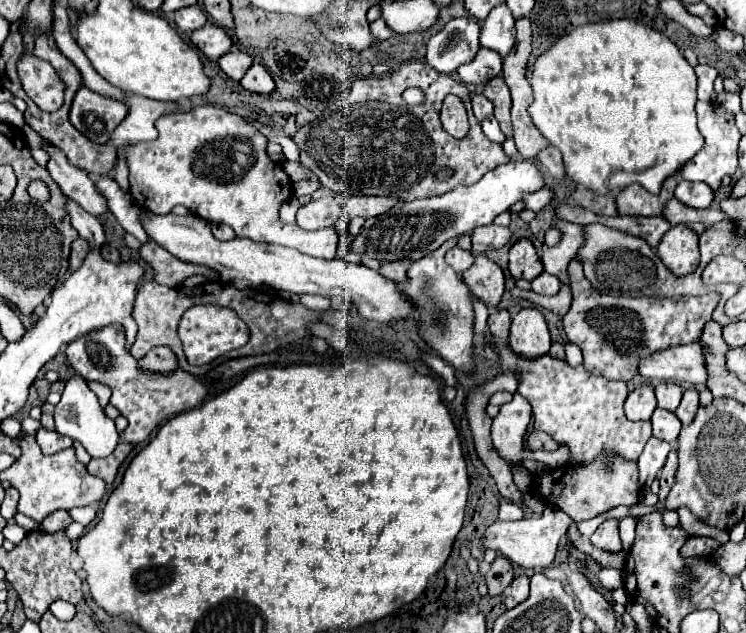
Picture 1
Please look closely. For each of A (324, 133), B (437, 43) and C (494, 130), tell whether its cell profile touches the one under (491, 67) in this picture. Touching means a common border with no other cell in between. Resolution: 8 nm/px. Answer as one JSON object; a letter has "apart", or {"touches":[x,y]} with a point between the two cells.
{"A":{"touches":[465,84]},"B":{"touches":[469,61]},"C":"apart"}

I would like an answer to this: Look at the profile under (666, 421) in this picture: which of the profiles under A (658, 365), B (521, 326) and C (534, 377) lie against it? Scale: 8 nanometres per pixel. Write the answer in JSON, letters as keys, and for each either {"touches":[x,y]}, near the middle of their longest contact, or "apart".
{"A":"apart","B":"apart","C":{"touches":[651,428]}}

